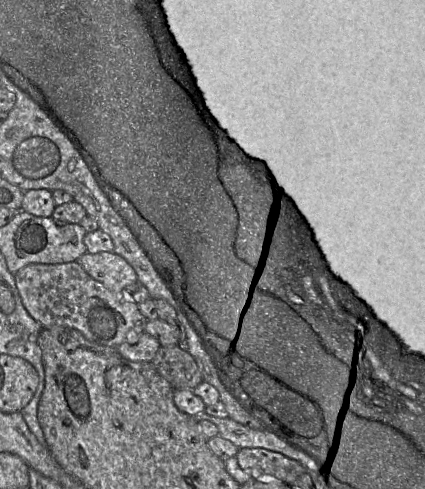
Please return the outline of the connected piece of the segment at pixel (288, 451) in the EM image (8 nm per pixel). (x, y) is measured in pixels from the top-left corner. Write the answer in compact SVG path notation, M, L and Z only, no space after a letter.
M211 416L209 421L218 427L220 437L231 442L239 449L262 448L279 453L284 457L297 461L296 463L310 460L304 453L289 447L265 430L247 428L229 417L216 418Z

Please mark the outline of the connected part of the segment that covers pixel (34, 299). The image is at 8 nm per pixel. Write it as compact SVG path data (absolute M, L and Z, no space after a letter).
M77 261L62 264L30 264L15 273L15 281L24 307L42 328L73 328L88 340L112 348L117 348L128 339L135 339L144 333L147 319L139 311L138 304L127 299L121 292L107 289L87 274Z

